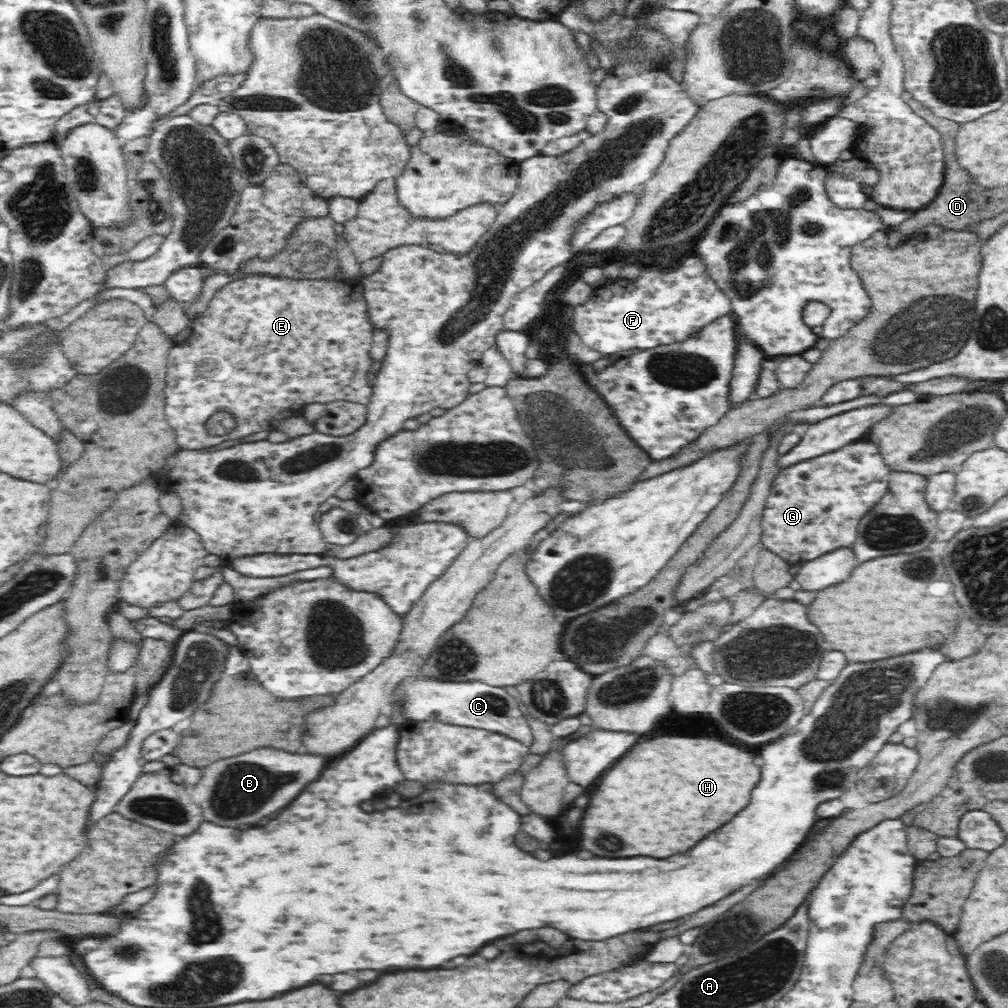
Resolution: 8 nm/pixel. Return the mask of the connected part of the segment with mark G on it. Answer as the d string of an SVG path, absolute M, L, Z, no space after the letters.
M867 439L846 443L834 452L782 470L772 480L773 484L763 506L759 546L773 552L789 566L810 562L834 550L851 548L858 536L862 517L880 503L887 493L891 472L878 445Z

